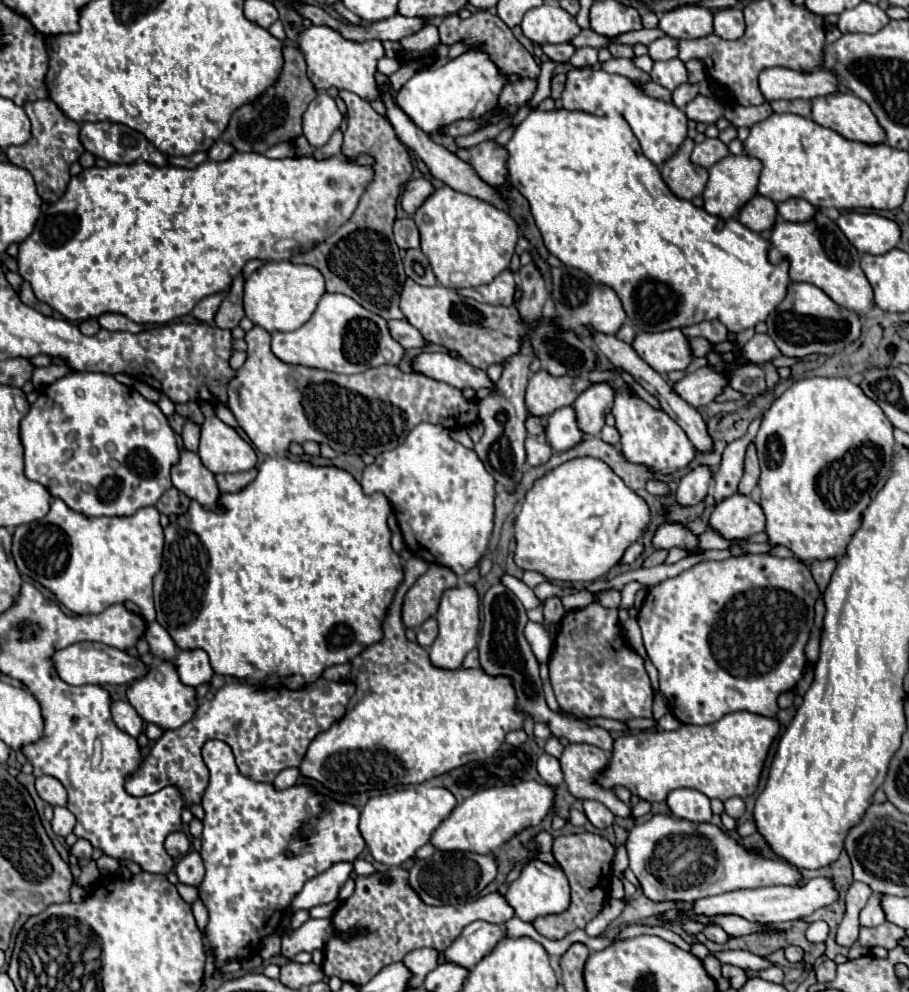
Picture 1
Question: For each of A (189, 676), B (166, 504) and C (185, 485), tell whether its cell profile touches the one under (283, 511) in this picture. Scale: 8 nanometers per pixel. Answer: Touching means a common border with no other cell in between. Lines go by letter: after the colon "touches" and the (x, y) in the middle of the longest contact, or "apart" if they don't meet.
A: touches (202, 650)
B: touches (186, 509)
C: touches (209, 508)

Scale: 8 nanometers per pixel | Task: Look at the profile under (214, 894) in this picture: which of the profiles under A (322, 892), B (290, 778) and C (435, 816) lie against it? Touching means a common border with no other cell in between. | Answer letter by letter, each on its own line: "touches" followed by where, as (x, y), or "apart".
A: touches (315, 876)
B: touches (281, 788)
C: touches (360, 831)

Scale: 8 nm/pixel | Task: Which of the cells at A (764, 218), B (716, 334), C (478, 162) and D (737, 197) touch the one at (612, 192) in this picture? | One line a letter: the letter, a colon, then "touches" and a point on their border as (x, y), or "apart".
A: touches (748, 227)
B: touches (711, 321)
C: touches (507, 160)
D: touches (716, 215)

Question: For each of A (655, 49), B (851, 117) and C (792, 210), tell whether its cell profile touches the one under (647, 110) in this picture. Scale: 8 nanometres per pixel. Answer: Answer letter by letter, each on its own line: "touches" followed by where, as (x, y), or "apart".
A: apart
B: apart
C: apart

